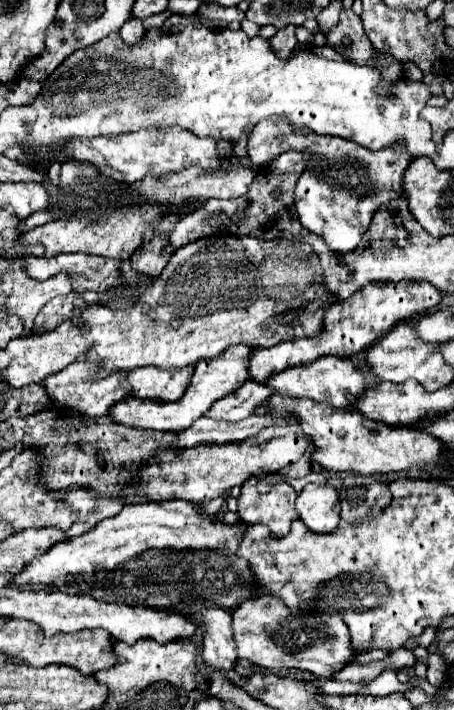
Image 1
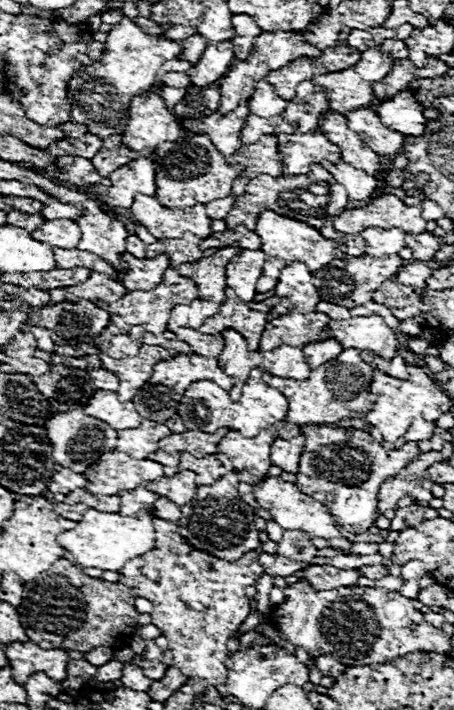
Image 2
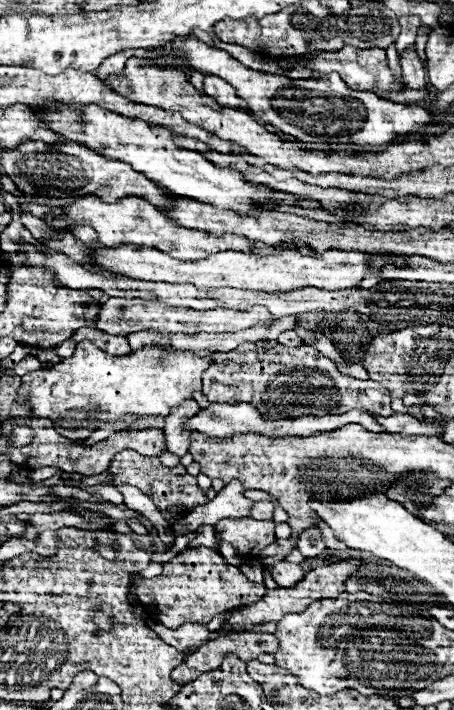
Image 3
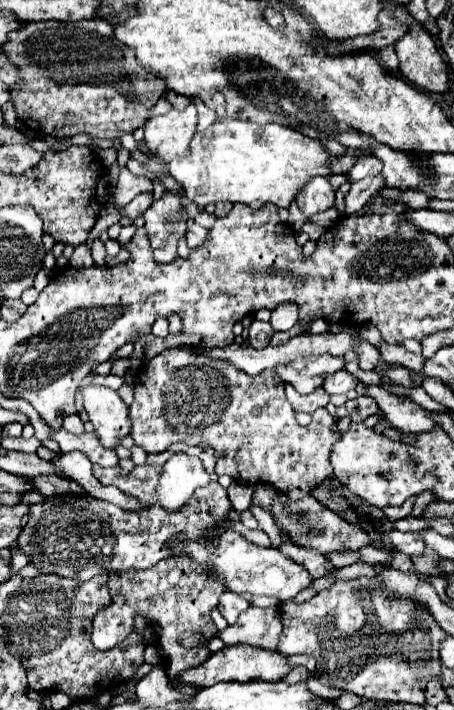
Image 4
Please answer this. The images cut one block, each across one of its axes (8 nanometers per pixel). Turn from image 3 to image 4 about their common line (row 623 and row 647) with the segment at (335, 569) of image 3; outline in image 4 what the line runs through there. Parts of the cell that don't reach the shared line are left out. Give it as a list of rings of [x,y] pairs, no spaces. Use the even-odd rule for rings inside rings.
[[[236,644],[236,646],[224,646],[222,650],[214,652],[202,666],[186,670],[182,674],[182,682],[194,684],[196,688],[212,686],[214,682],[250,682],[250,680],[264,680],[264,682],[280,682],[284,676],[292,670],[288,664],[288,656],[270,650],[270,648],[260,648],[260,646],[250,646],[250,644]]]

